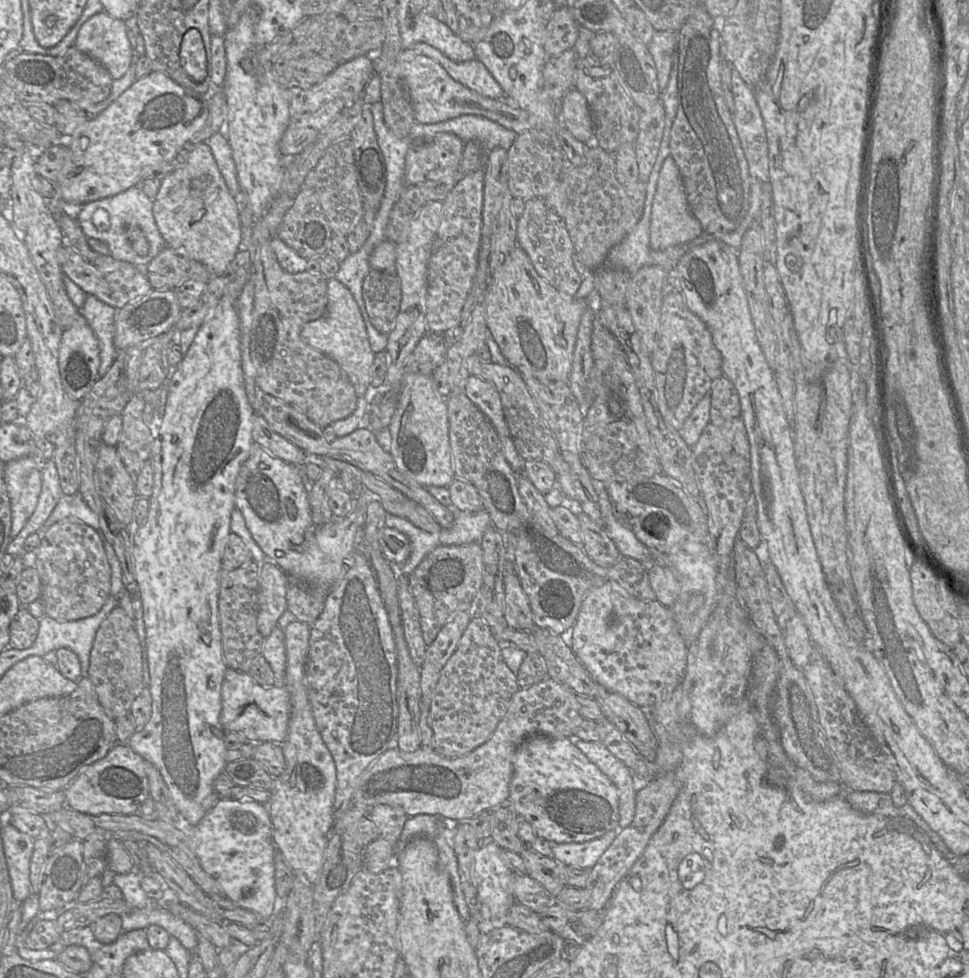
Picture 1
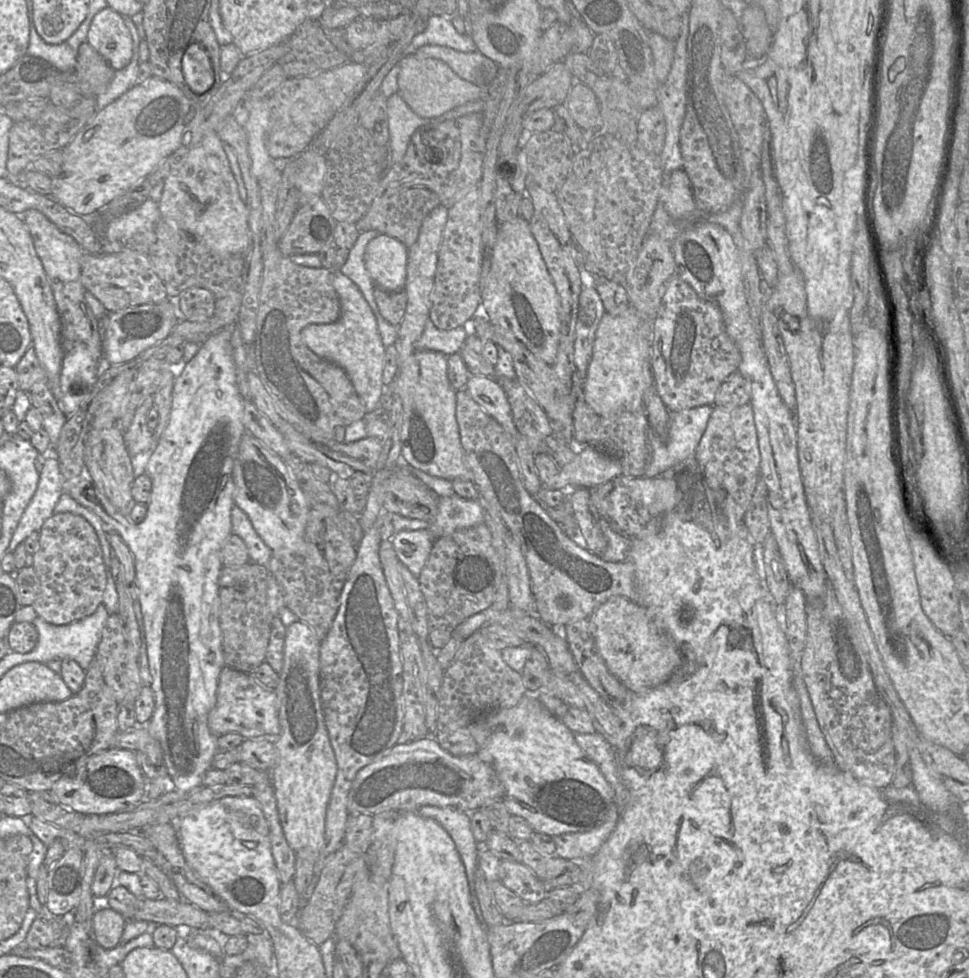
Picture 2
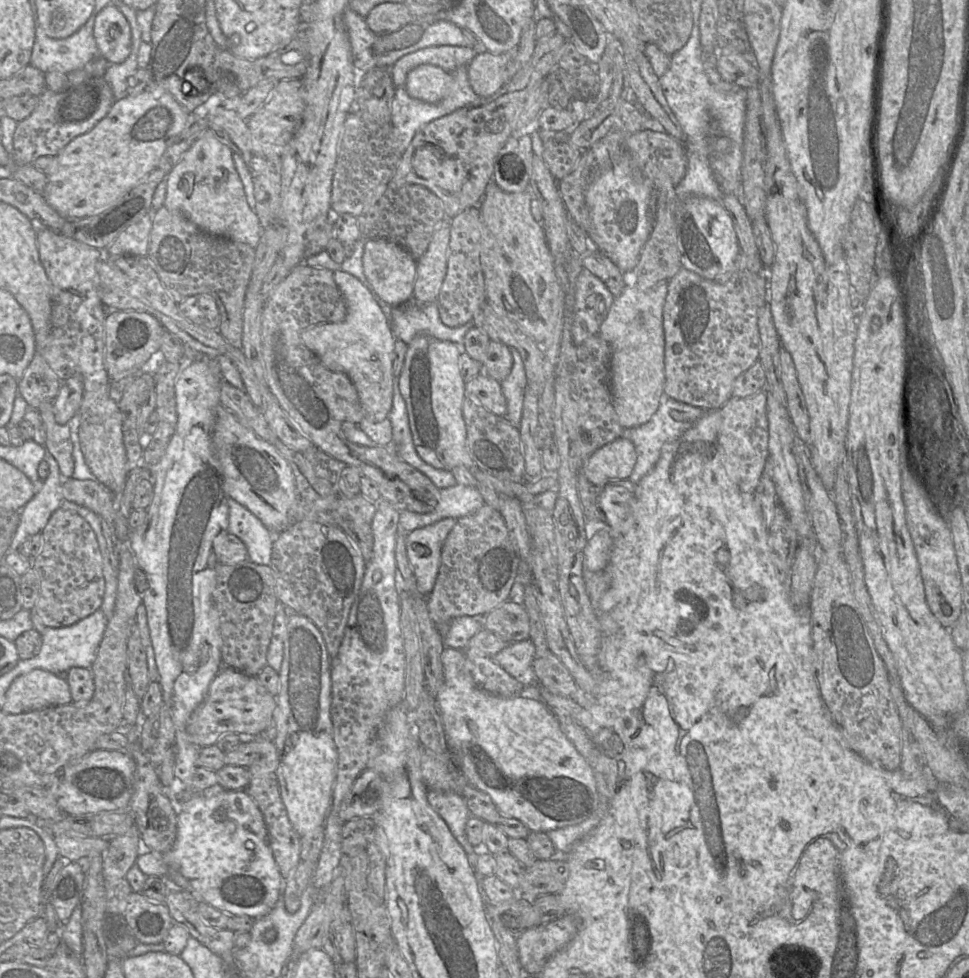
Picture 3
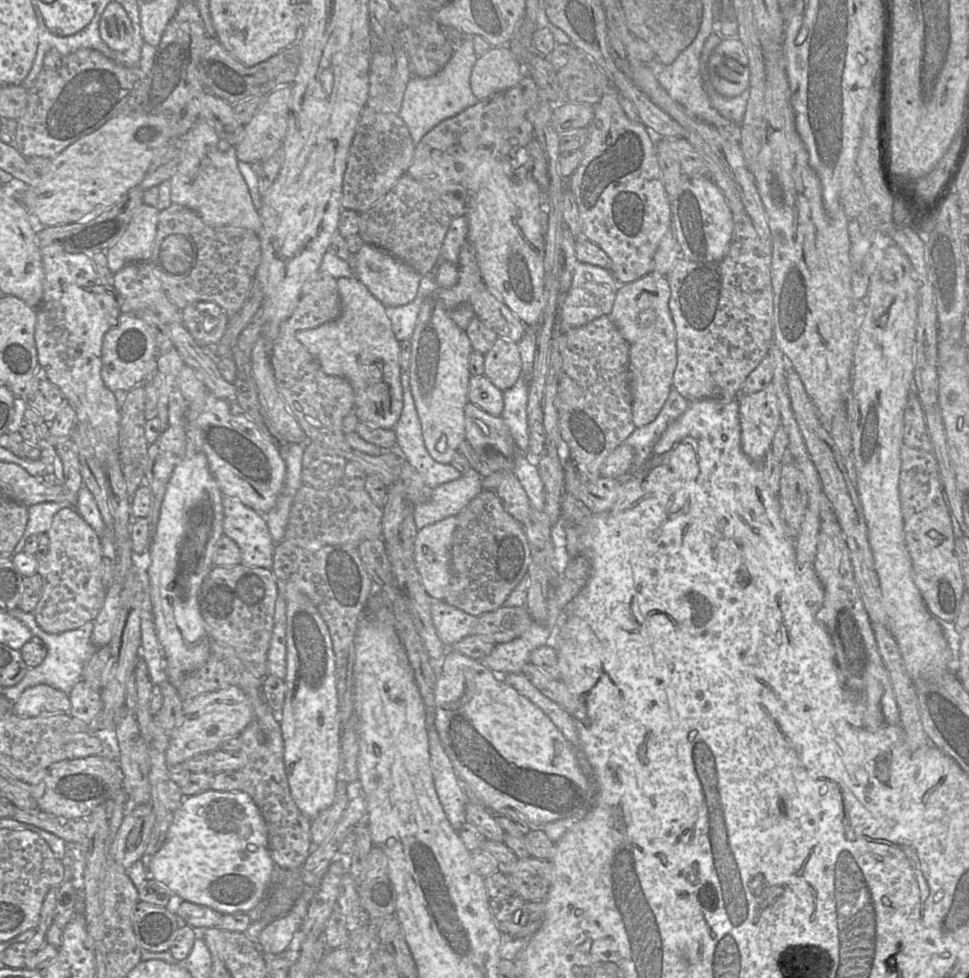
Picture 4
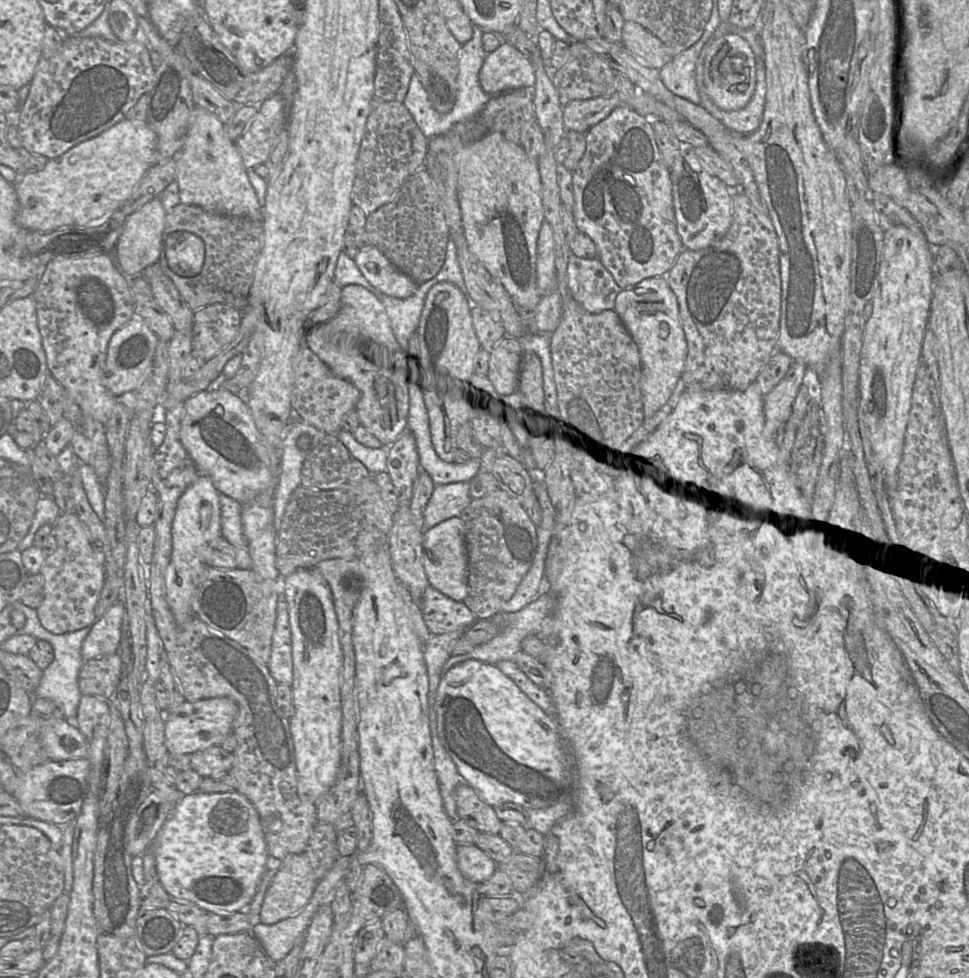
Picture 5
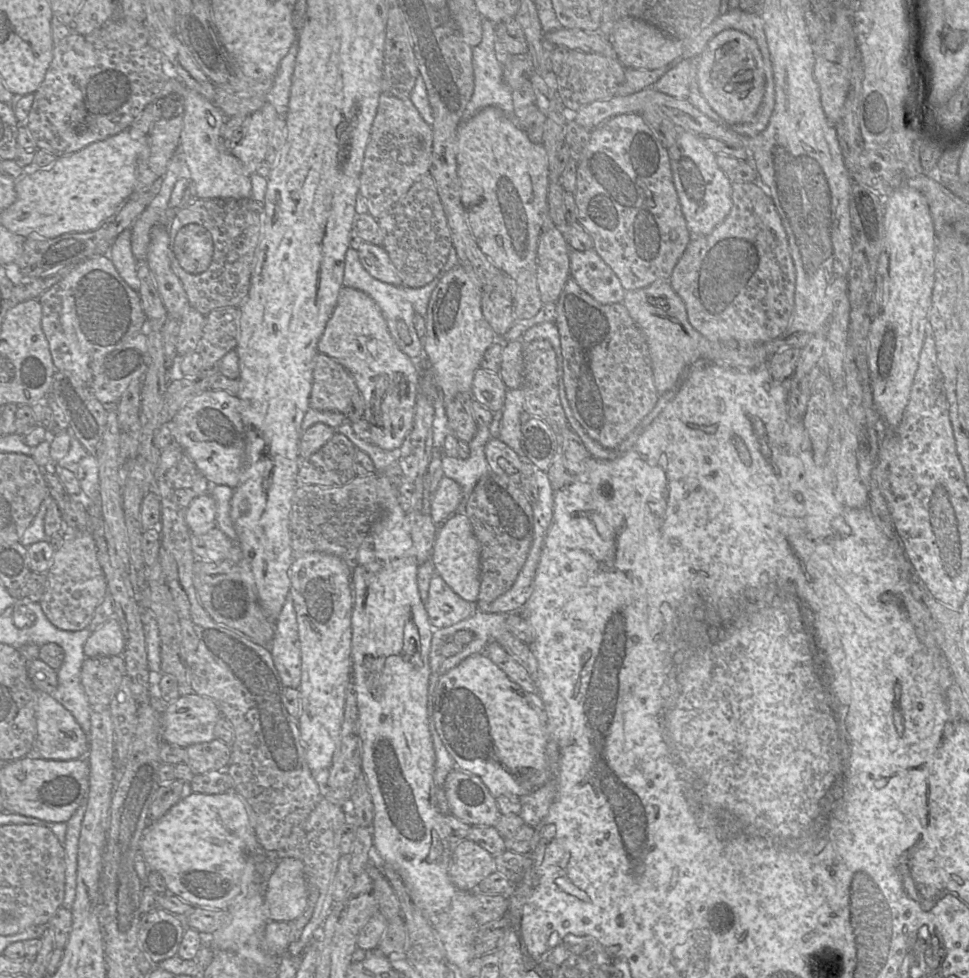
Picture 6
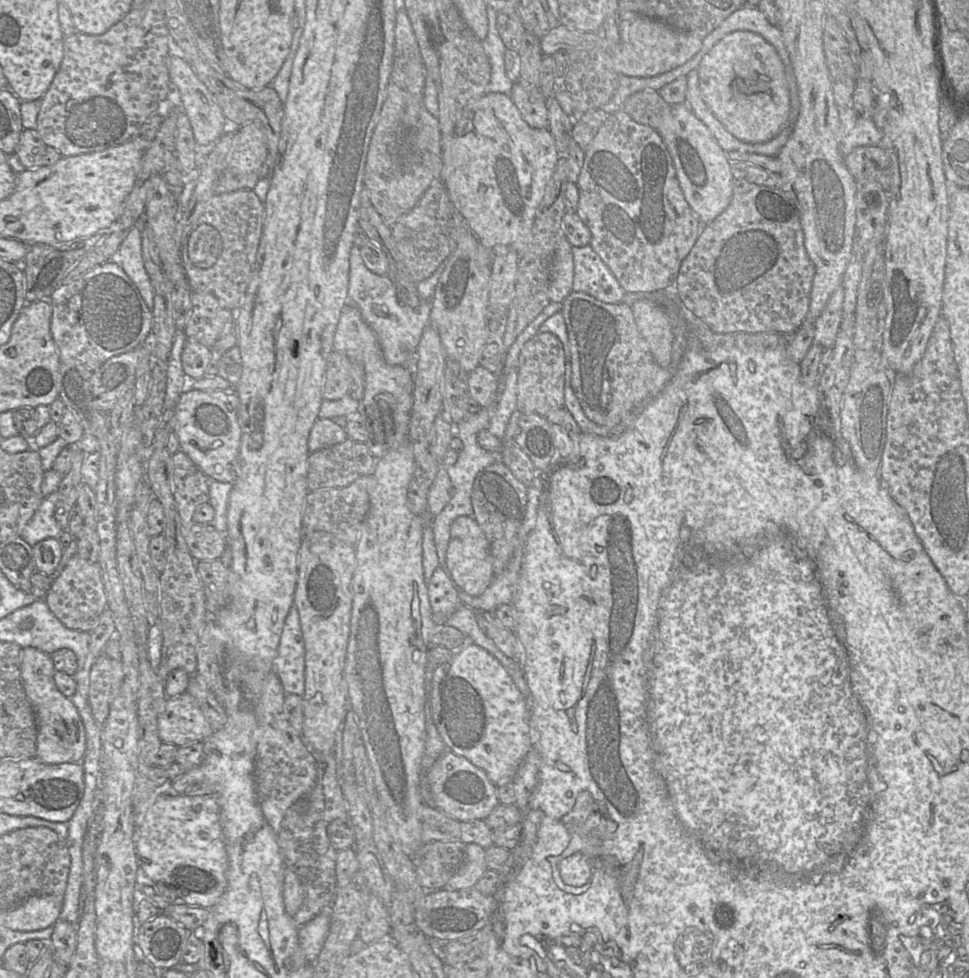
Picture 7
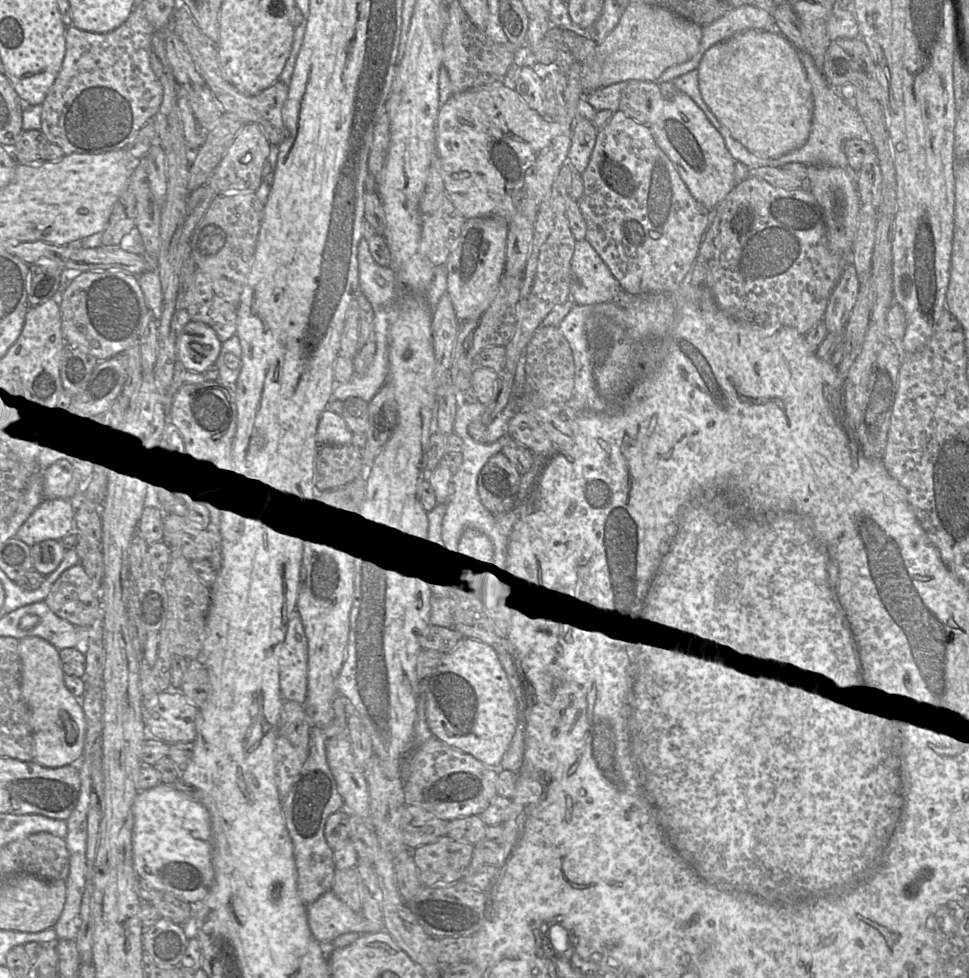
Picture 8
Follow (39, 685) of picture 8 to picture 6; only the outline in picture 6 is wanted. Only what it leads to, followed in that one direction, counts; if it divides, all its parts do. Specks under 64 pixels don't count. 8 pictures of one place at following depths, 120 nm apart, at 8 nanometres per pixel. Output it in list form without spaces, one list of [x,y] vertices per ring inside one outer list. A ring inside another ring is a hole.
[[[36,689],[36,739],[34,753],[51,760],[85,758],[89,750],[88,735],[73,715],[50,694]]]

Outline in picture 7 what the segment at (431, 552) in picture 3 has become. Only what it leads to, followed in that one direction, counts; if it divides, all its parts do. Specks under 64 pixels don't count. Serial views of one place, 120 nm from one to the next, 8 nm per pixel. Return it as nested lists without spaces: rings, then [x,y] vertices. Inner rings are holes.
[[[460,516],[453,521],[450,528],[445,569],[457,589],[470,596],[481,595],[493,580],[493,561],[490,546],[485,534],[473,517]]]

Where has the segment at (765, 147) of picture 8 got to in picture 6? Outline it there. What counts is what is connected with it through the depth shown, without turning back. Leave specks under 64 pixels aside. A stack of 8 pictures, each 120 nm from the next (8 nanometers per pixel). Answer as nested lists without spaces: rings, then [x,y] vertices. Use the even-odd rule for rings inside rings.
[[[724,30],[707,43],[697,63],[699,89],[711,108],[730,124],[750,122],[765,92],[763,58],[757,42],[741,31]]]

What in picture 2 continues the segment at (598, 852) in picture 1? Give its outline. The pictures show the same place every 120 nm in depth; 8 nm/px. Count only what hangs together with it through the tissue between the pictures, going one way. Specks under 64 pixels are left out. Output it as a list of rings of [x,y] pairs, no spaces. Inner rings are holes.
[[[613,802],[605,820],[598,827],[586,832],[570,832],[553,837],[555,855],[566,860],[591,860],[615,829],[621,813]]]

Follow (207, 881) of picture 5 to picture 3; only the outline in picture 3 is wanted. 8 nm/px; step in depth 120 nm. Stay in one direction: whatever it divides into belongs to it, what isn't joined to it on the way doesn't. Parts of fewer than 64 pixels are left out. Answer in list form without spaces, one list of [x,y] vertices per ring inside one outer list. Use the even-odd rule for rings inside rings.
[[[226,790],[211,797],[197,795],[188,801],[181,802],[181,804],[178,805],[177,832],[176,839],[172,848],[164,855],[158,854],[157,852],[146,852],[138,854],[135,864],[146,876],[157,877],[166,877],[169,867],[175,867],[176,870],[179,871],[189,881],[191,887],[191,897],[193,900],[197,902],[206,902],[207,904],[230,916],[248,916],[254,919],[265,916],[272,910],[277,901],[282,897],[284,879],[280,874],[279,868],[275,862],[272,850],[268,842],[267,827],[263,815],[259,810],[257,804],[249,796],[246,790]]]

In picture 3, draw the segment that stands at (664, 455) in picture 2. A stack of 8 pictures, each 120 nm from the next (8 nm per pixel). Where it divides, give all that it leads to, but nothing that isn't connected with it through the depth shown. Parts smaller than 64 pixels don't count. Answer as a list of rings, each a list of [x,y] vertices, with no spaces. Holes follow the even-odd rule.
[[[663,394],[657,411],[647,423],[638,427],[627,429],[629,430],[628,439],[633,442],[637,451],[636,464],[628,479],[634,484],[637,484],[656,465],[664,446],[679,439],[705,414],[705,412],[706,411],[704,409],[676,401]]]

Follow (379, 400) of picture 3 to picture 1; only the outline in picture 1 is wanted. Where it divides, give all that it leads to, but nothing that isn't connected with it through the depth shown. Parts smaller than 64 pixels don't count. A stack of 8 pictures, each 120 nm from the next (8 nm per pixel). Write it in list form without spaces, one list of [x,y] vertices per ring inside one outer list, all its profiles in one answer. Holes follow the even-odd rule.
[[[335,277],[327,283],[328,302],[324,316],[306,323],[300,336],[309,346],[332,358],[348,377],[356,395],[361,397],[371,384],[371,367],[375,353],[370,347],[360,308],[350,290]]]

